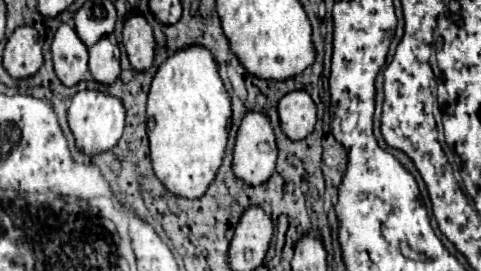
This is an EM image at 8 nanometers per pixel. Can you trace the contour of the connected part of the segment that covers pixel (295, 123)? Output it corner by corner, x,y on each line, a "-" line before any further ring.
304,90
288,92
278,102
278,116
282,132
290,140
304,140
316,124
316,104

